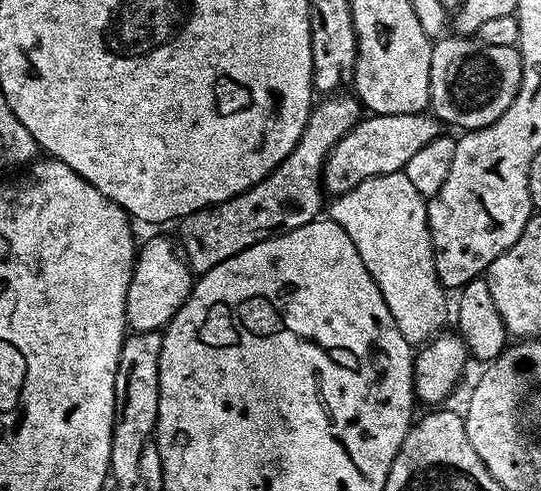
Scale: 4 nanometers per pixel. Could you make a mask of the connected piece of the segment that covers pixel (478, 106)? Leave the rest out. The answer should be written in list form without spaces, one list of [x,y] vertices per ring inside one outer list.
[[[444,35],[431,47],[430,110],[440,122],[465,131],[489,126],[513,103],[522,70],[516,46],[486,45],[471,35]]]

